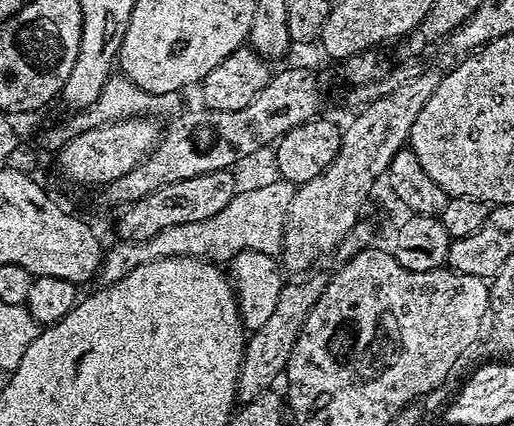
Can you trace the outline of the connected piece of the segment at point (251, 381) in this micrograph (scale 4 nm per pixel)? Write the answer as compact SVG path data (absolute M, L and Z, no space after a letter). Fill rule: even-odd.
M309 272L300 280L289 280L282 285L279 292L279 304L275 304L275 312L263 323L263 328L252 331L248 335L243 360L237 377L237 402L244 404L255 400L255 396L266 393L276 378L284 375L285 367L289 365L289 357L293 351L295 340L311 312L311 308L323 296L326 275Z

